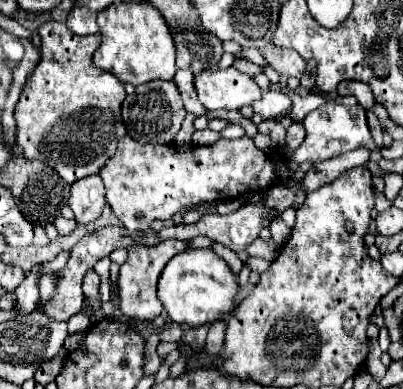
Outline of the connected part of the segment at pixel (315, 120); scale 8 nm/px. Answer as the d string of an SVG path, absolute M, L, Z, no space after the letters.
M339 96L327 106L313 110L303 120L303 126L307 130L307 136L303 144L293 152L295 162L321 162L321 160L329 160L333 156L339 156L355 148L375 150L375 142L371 140L371 132L367 128L365 110L359 106L359 102L353 96Z

